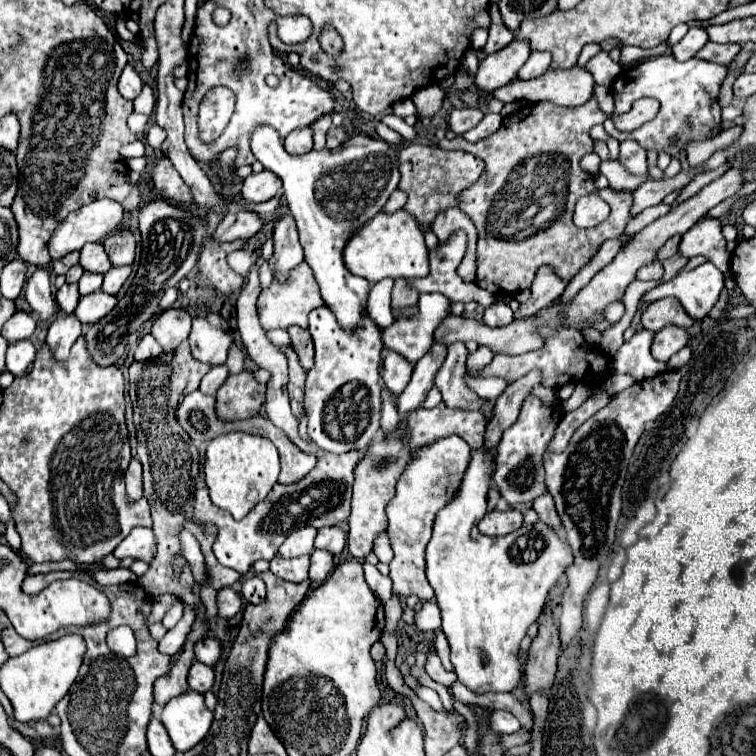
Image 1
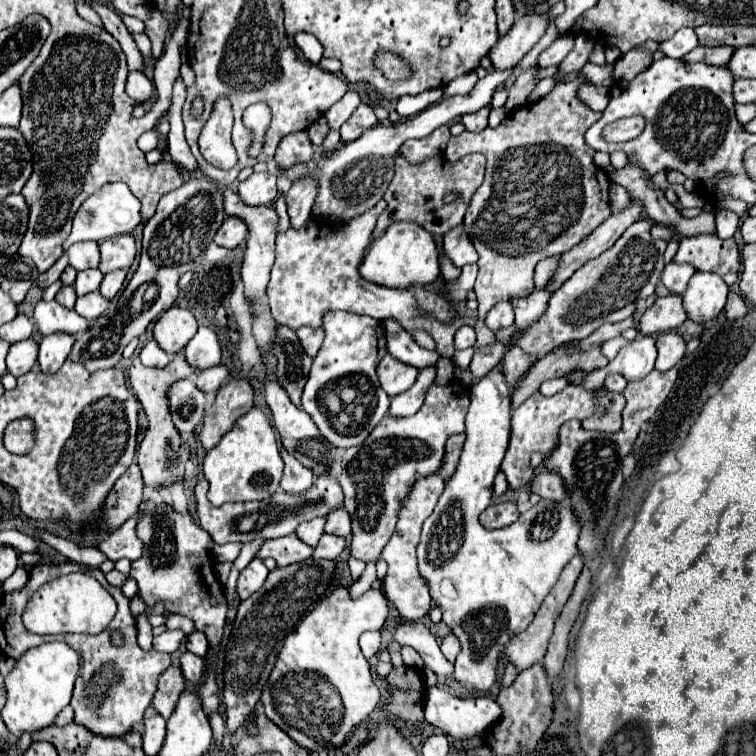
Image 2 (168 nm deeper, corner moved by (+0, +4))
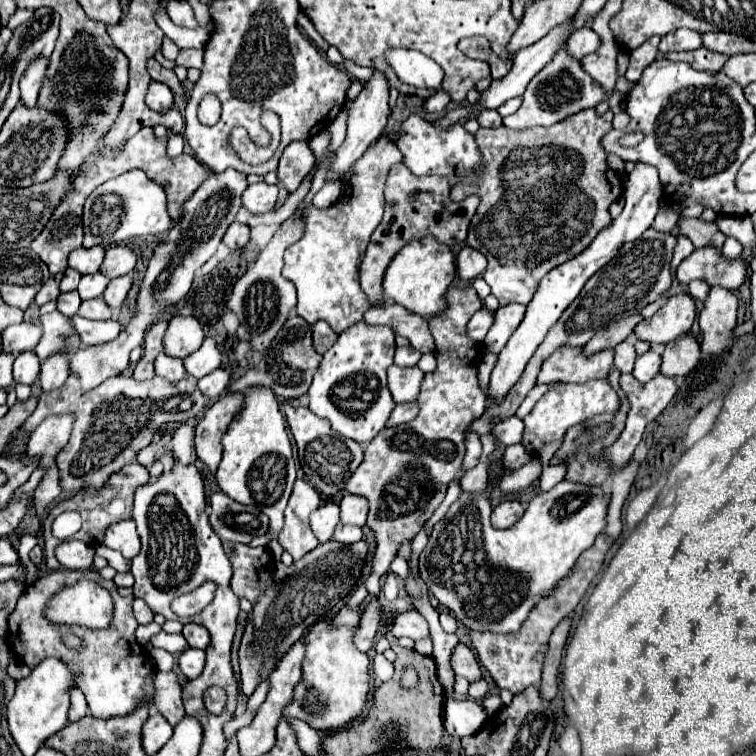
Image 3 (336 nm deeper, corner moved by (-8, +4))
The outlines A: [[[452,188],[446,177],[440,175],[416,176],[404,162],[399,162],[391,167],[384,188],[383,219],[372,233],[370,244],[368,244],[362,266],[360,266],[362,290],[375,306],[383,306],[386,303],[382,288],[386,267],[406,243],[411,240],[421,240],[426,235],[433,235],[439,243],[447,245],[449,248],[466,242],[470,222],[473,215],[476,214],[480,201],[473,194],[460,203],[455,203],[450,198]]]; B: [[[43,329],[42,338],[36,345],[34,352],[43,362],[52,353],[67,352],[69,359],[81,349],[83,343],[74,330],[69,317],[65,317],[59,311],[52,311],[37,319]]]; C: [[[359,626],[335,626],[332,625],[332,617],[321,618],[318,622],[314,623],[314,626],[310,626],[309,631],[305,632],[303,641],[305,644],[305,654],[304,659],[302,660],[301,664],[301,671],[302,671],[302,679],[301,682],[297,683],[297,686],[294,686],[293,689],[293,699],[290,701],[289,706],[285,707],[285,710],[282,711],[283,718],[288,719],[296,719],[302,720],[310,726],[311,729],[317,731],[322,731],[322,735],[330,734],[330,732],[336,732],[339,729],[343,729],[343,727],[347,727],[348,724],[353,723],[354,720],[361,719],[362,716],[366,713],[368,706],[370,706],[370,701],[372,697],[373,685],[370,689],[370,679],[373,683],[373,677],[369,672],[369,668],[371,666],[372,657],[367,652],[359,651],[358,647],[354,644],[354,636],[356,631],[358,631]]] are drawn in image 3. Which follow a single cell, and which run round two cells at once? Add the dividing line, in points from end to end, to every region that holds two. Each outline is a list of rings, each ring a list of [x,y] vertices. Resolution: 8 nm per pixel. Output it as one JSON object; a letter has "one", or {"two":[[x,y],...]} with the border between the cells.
{"A":"one","B":"one","C":"one"}

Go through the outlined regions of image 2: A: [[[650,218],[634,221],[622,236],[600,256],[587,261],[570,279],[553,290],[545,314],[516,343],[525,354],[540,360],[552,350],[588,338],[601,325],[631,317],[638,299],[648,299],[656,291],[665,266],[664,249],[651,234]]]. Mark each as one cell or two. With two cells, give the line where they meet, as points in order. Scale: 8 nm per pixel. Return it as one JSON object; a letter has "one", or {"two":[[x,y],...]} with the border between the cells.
{"A":"one"}

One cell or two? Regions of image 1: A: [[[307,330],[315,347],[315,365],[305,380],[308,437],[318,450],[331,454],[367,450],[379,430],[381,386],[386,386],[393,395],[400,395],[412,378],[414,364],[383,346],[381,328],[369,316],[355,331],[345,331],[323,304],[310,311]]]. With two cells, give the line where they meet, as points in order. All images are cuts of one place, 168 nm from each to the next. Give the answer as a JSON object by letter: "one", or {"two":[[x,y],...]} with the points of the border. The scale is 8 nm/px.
{"A":{"two":[[383,346],[380,350],[380,366],[378,368],[382,384]]}}

